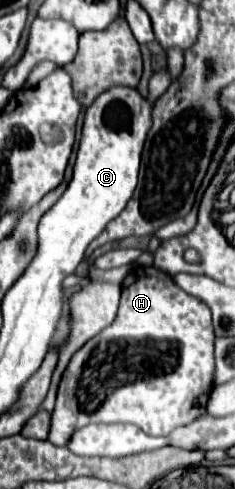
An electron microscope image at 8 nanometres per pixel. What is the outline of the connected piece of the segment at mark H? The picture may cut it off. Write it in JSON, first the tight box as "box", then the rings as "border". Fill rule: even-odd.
{"box":[49,266,215,458],"border":[[[135,266],[123,280],[121,304],[115,322],[107,326],[101,334],[91,338],[71,358],[63,374],[57,404],[51,414],[49,442],[53,442],[55,446],[69,444],[73,454],[107,458],[123,458],[141,454],[145,450],[169,446],[169,438],[155,436],[167,436],[171,430],[207,416],[207,402],[213,390],[215,374],[213,344],[215,334],[211,326],[211,312],[207,310],[207,306],[201,300],[183,292],[169,274],[161,274],[161,270],[153,266]]]}

